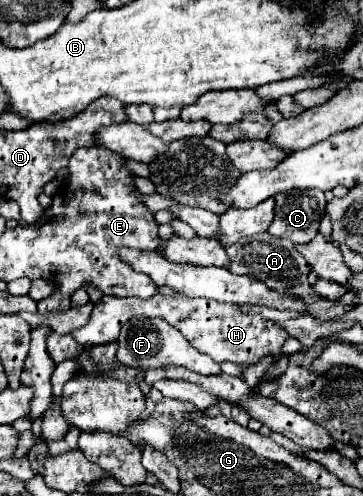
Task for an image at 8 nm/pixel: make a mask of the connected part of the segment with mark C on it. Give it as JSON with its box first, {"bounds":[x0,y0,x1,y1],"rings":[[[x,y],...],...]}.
{"bounds":[269,189,325,245],"rings":[[[293,189],[275,197],[275,219],[269,233],[291,239],[295,245],[309,243],[325,215],[325,195],[319,189]]]}

